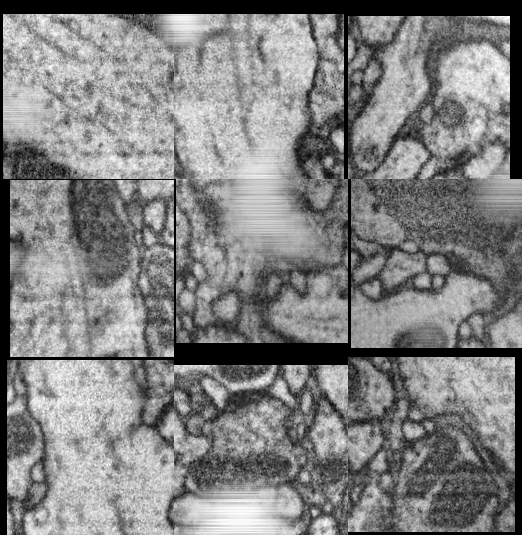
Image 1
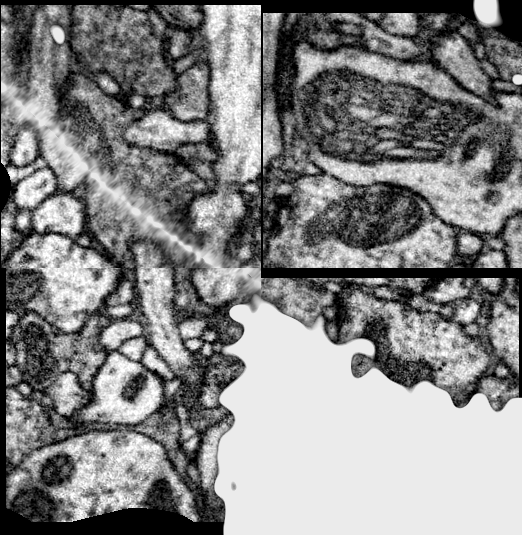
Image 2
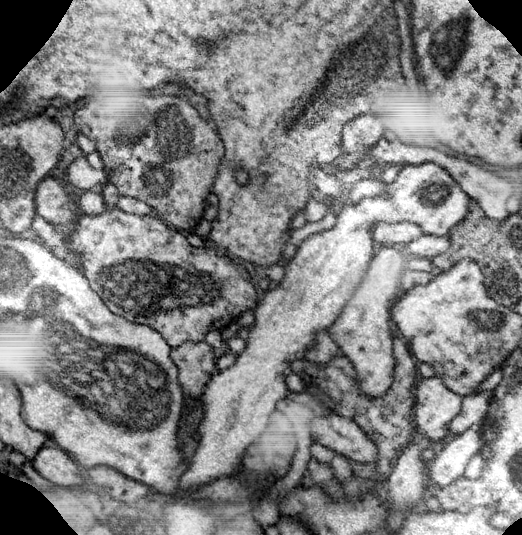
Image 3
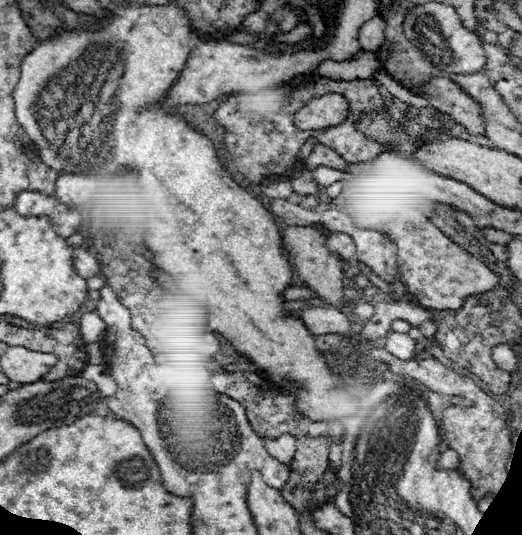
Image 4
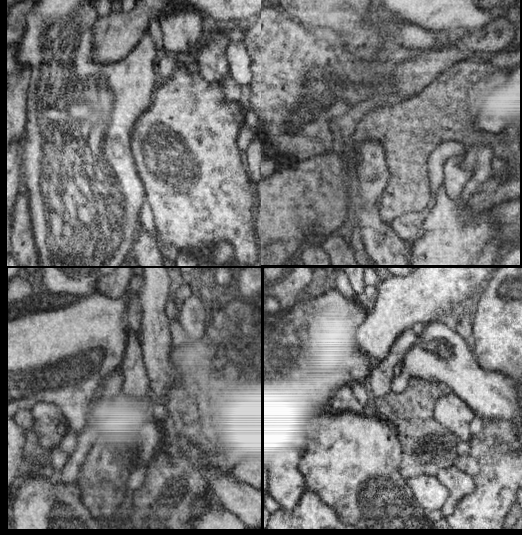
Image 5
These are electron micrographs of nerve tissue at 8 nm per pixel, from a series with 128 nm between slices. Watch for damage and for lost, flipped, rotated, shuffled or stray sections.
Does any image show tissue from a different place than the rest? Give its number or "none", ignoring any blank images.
none

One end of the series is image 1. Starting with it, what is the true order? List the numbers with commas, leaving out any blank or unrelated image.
1, 3, 2, 5, 4

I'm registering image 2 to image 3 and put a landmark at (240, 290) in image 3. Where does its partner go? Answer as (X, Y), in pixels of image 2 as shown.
(270, 246)

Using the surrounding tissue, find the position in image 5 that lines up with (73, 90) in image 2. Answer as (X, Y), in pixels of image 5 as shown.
(164, 494)

